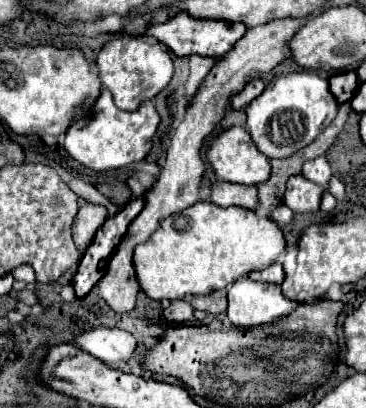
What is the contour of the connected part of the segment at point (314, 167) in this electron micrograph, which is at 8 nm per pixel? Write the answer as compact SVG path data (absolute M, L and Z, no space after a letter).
M325 156L307 160L303 164L303 176L307 180L311 180L313 184L319 184L323 188L323 192L329 192L329 180L333 174L331 174L331 168L329 168L329 162Z

